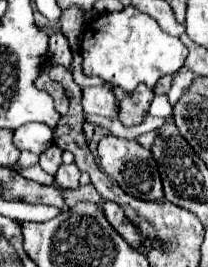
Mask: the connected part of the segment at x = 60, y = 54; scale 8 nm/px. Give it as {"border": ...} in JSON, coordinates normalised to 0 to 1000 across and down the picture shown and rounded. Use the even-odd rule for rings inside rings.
{"border":[[[279,116],[240,139],[240,176],[231,176],[231,213],[250,236],[308,243],[327,266],[346,266],[346,206],[337,206],[337,176],[317,161],[317,139]]]}

